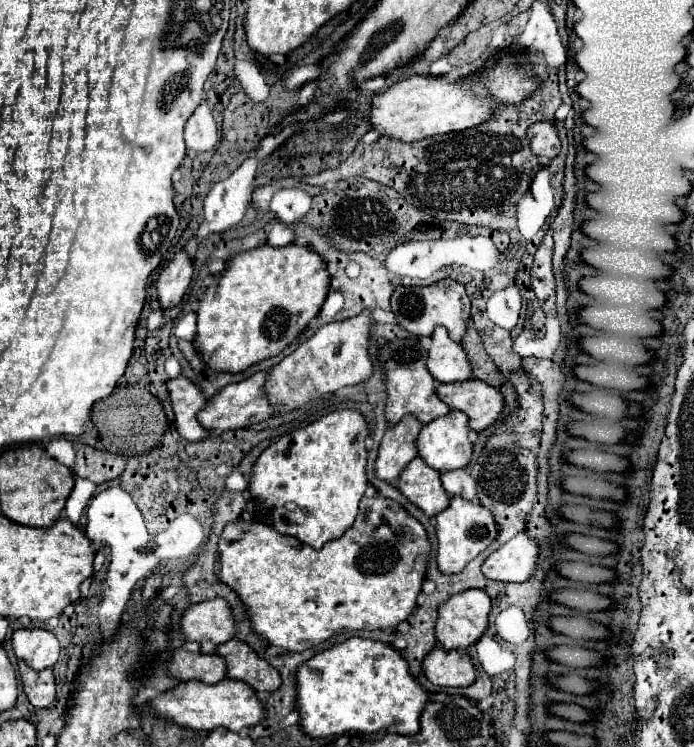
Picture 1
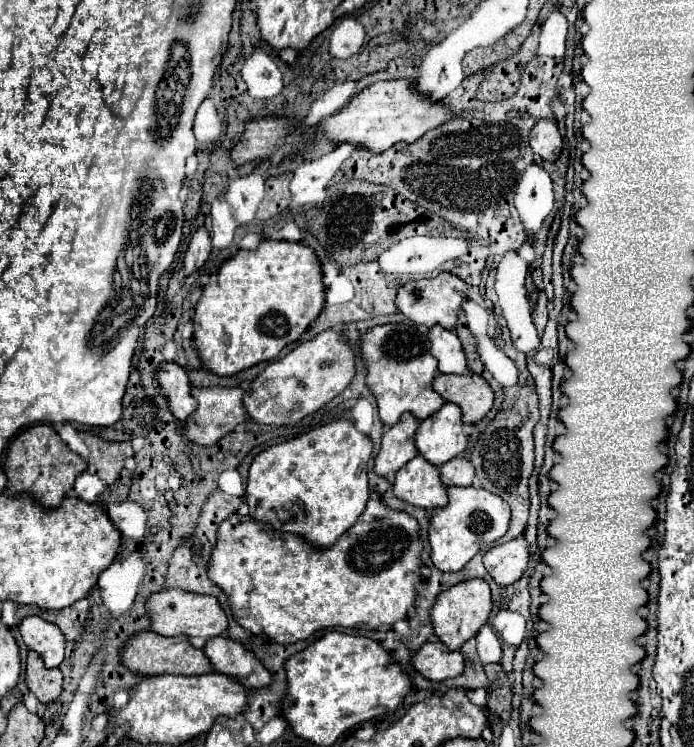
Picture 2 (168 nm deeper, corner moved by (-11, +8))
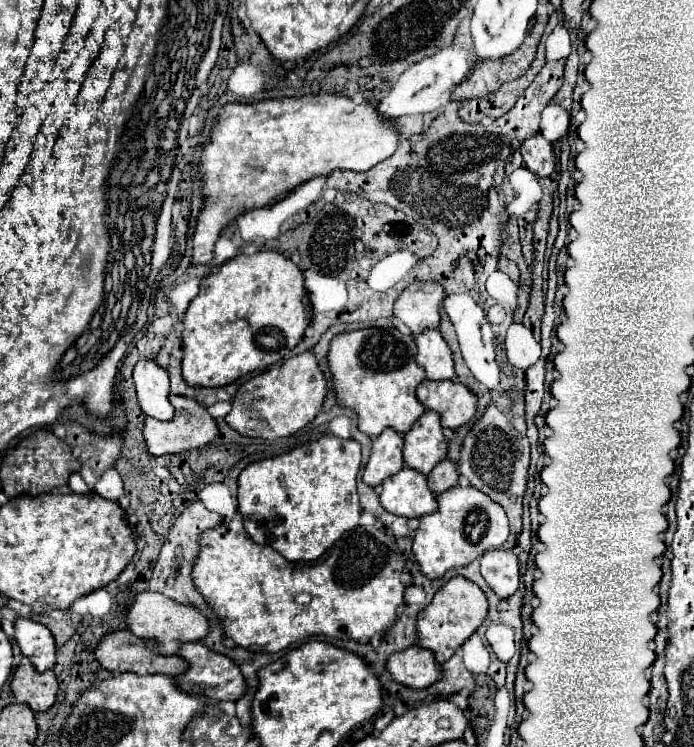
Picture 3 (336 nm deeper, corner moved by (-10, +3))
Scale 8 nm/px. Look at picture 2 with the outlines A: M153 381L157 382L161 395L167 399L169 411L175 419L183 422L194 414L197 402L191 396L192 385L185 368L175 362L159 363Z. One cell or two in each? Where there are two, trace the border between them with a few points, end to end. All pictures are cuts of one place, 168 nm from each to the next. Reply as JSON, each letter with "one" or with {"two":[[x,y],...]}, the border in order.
{"A":"one"}

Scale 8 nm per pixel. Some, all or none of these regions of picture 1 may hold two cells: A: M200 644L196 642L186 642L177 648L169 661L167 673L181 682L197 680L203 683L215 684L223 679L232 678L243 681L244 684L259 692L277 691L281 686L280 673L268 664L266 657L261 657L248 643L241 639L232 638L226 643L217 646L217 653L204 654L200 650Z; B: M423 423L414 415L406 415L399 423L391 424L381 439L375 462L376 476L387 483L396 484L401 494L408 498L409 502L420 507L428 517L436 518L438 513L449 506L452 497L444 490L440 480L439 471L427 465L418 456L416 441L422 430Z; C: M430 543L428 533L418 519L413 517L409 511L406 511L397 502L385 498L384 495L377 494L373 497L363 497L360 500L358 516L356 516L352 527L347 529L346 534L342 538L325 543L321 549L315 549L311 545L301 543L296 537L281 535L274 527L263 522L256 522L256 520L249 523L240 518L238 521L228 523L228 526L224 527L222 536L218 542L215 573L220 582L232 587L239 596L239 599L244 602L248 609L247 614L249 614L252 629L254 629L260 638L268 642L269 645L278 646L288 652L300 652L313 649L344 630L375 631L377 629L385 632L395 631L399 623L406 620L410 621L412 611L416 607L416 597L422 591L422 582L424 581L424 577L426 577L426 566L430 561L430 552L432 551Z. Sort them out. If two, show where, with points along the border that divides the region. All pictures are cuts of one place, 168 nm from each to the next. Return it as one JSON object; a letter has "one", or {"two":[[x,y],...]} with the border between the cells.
{"A":{"two":[[217,651],[225,660],[227,677]]},"B":{"two":[[417,456],[400,472],[396,483]]},"C":"one"}

